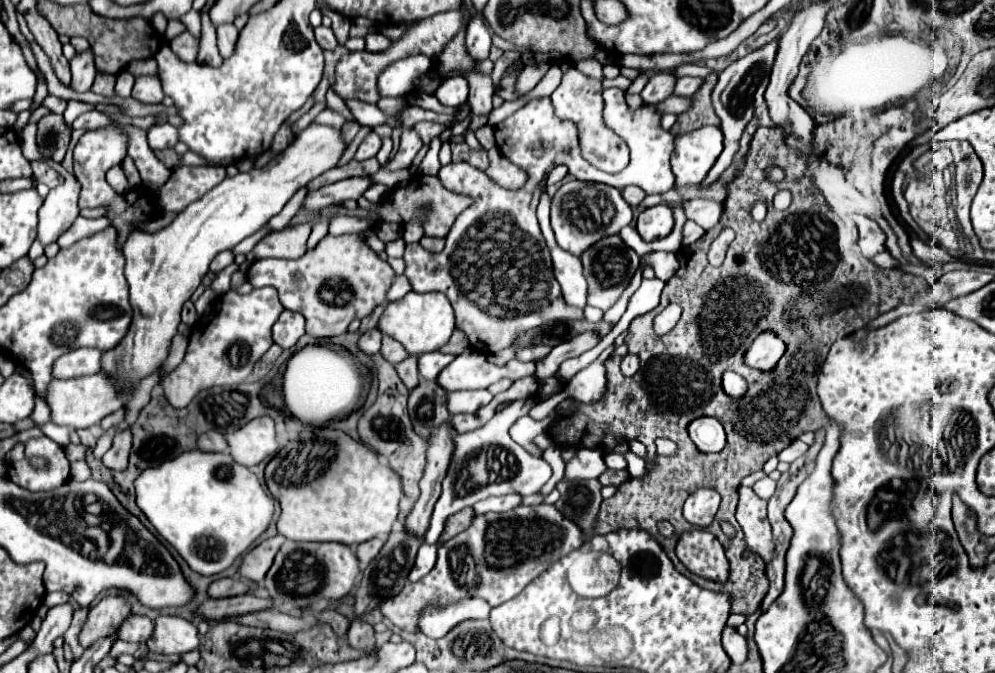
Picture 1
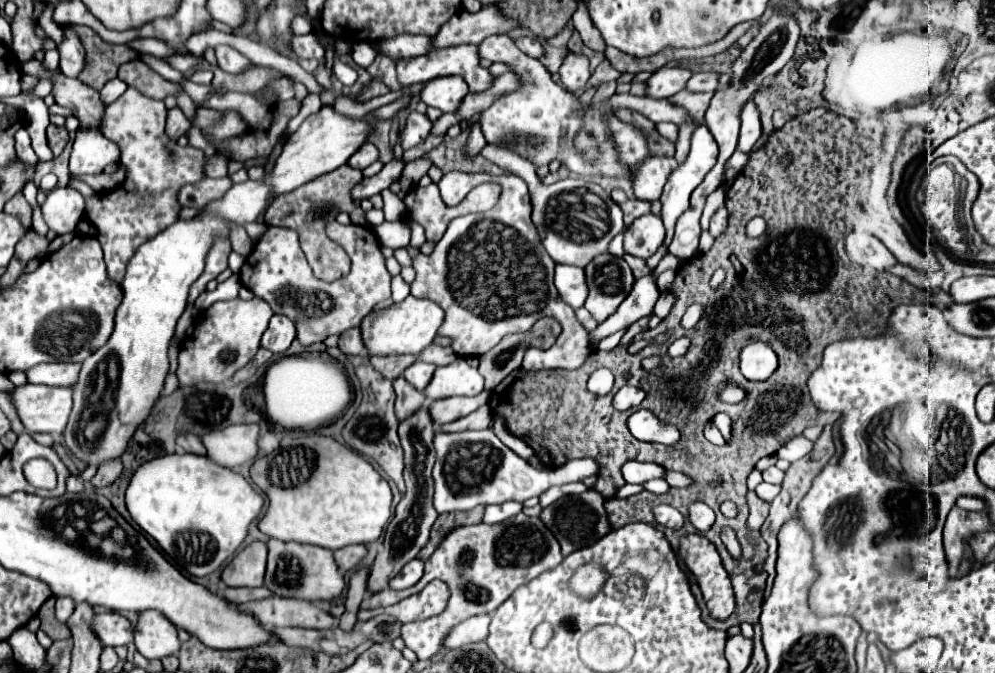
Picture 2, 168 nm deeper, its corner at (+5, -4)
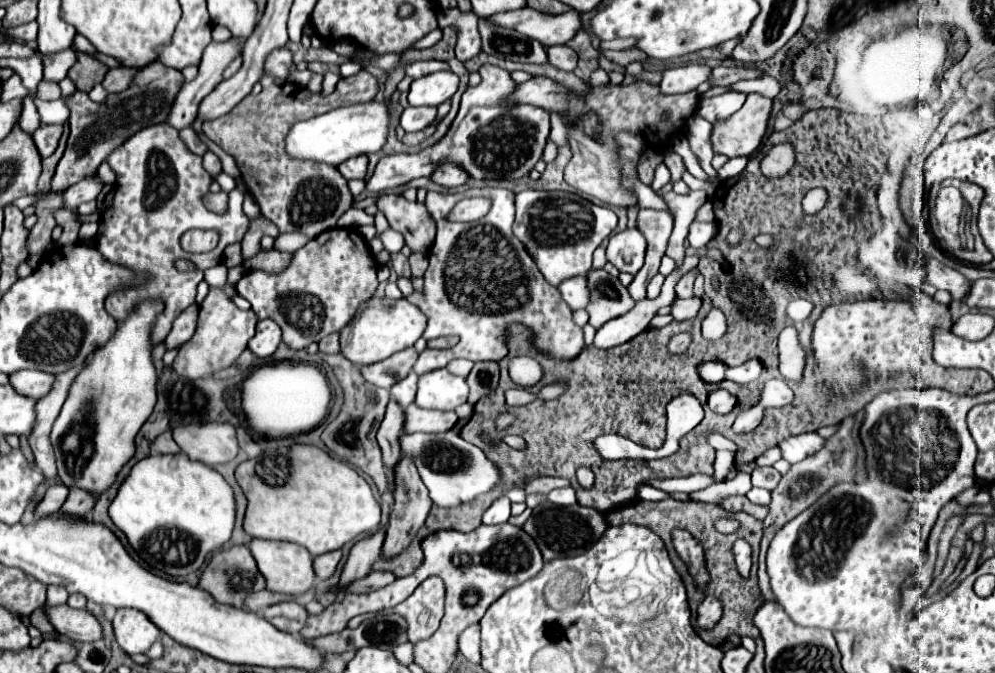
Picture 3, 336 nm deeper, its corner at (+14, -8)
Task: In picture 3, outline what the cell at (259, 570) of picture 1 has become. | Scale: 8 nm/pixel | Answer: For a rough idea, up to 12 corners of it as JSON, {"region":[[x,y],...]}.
{"region":[[243,545],[215,551],[199,587],[245,609],[265,579]]}

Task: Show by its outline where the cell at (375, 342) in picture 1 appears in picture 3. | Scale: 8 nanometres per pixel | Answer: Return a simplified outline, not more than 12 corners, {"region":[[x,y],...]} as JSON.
{"region":[[339,333],[319,341],[319,353],[339,351]]}

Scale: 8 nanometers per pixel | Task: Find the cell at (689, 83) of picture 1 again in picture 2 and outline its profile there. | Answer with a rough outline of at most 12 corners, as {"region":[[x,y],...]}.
{"region":[[694,73],[686,89],[716,91],[718,73]]}

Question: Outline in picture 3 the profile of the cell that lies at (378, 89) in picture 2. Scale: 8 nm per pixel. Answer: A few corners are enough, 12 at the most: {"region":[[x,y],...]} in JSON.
{"region":[[361,69],[331,95],[265,75],[203,133],[281,233],[313,239],[353,205],[333,165],[289,159],[297,121],[371,101]]}

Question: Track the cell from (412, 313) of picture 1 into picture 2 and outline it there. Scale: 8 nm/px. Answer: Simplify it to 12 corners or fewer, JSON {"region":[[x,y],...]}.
{"region":[[408,295],[364,317],[370,355],[420,355],[436,337],[438,303]]}

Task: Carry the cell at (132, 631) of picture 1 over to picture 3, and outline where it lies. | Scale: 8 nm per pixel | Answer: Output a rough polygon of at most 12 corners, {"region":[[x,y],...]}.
{"region":[[67,603],[43,605],[59,635],[71,641],[101,639],[101,625],[89,611]]}

